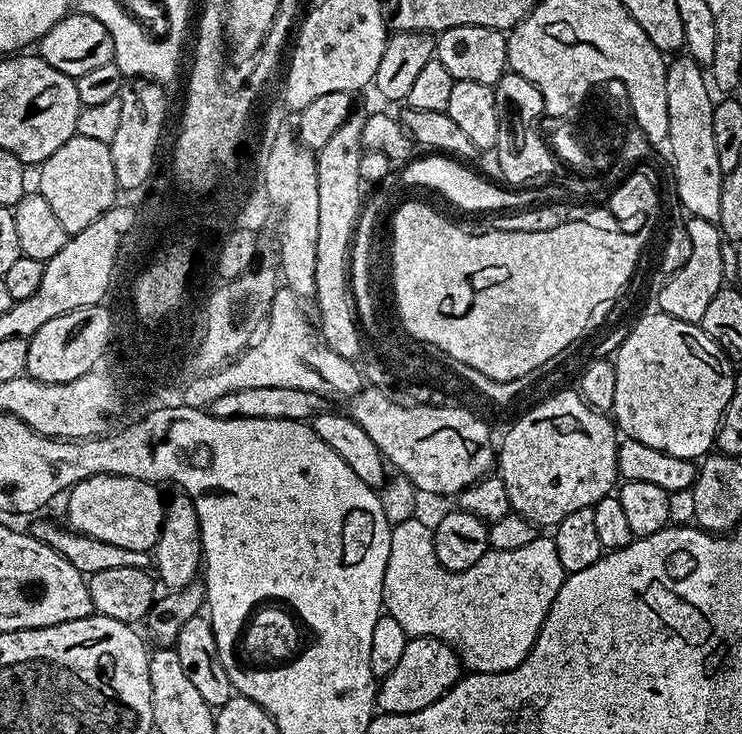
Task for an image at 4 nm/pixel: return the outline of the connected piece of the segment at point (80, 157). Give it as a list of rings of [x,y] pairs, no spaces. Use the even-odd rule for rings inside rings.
[[[74,135],[65,144],[58,146],[50,158],[39,165],[40,185],[38,191],[46,198],[50,210],[62,222],[62,230],[68,233],[81,232],[104,212],[109,212],[117,203],[118,189],[114,178],[114,158],[109,145],[94,138]]]

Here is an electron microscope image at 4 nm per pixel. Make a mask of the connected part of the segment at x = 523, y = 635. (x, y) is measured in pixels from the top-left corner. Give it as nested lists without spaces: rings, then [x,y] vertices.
[[[413,518],[401,524],[392,525],[390,558],[386,562],[386,574],[384,575],[384,608],[386,609],[387,615],[393,616],[401,624],[402,630],[406,630],[406,634],[410,638],[414,636],[429,636],[430,638],[438,638],[442,642],[449,644],[456,651],[456,655],[460,657],[461,665],[469,673],[509,672],[518,667],[530,654],[530,650],[540,633],[540,628],[544,625],[544,620],[548,616],[548,612],[553,608],[552,603],[554,602],[554,598],[564,587],[565,575],[562,562],[558,562],[558,550],[556,549],[555,539],[551,535],[544,536],[544,534],[537,535],[534,542],[530,542],[526,546],[521,546],[518,550],[502,550],[501,552],[489,550],[482,558],[478,558],[478,562],[474,562],[474,566],[470,566],[470,570],[447,572],[438,562],[438,558],[434,554],[432,528],[429,525],[424,525],[419,518]]]

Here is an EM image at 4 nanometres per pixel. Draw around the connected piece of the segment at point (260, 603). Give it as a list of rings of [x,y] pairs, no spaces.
[[[258,598],[248,604],[236,640],[232,640],[232,656],[240,664],[240,672],[284,672],[284,668],[304,668],[304,656],[316,648],[316,628],[308,624],[308,616],[292,604],[292,600],[263,600]]]

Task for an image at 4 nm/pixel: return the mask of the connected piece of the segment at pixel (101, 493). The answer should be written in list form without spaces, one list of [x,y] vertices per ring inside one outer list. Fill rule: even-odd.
[[[91,476],[67,493],[67,527],[90,538],[101,539],[125,550],[151,553],[156,547],[164,521],[165,497],[155,483],[129,476]]]

